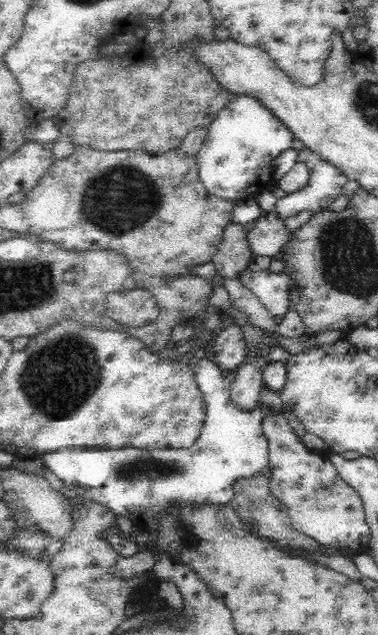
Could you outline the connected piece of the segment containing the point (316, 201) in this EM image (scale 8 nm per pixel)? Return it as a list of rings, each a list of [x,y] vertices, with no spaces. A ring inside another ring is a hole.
[[[320,161],[311,168],[310,180],[304,188],[277,199],[274,212],[283,221],[307,210],[310,214],[327,210],[340,196],[349,178],[333,163]]]

